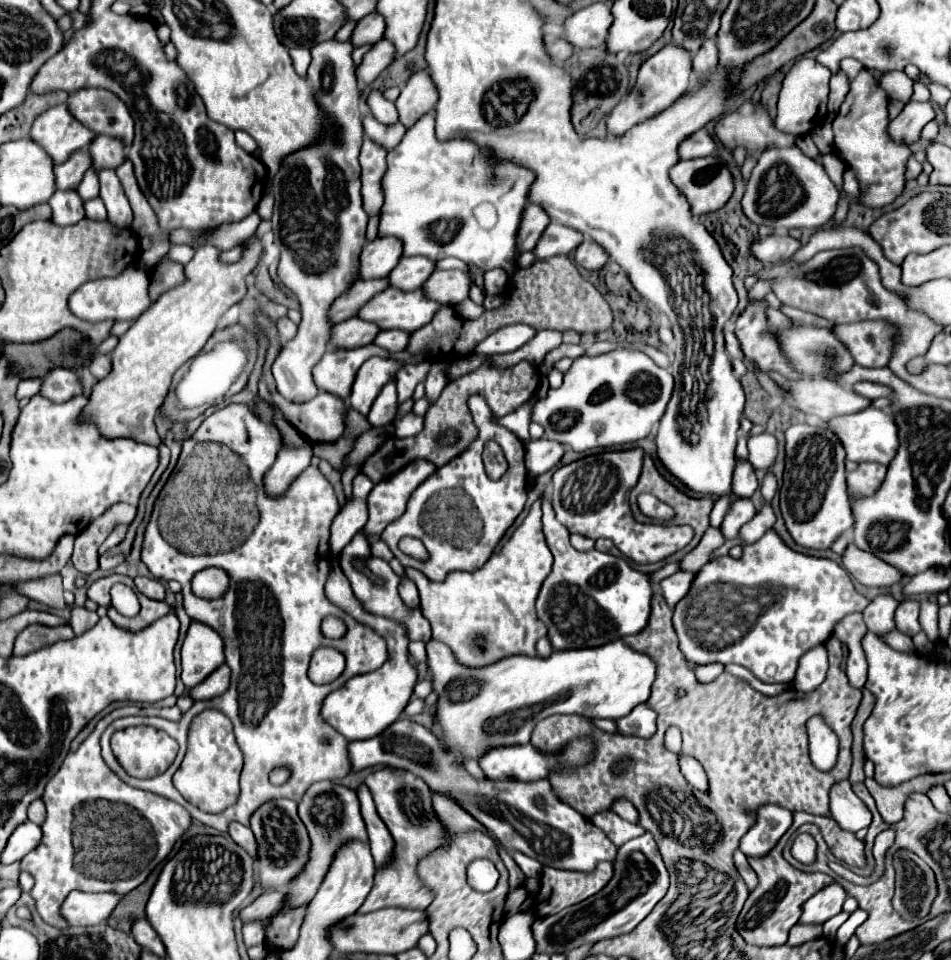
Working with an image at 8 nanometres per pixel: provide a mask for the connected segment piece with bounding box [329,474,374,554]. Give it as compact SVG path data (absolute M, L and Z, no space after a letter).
M358 474L354 478L352 498L347 500L330 526L329 546L334 554L338 554L352 536L364 528L368 520L367 498L372 488L374 482L368 476Z

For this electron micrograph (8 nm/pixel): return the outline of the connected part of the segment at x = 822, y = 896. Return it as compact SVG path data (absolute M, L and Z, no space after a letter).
M830 884L824 890L816 892L802 904L802 914L798 924L824 924L828 918L836 916L842 910L846 900L846 890L840 884Z

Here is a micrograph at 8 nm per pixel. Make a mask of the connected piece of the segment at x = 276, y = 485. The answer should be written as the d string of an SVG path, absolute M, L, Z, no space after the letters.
M280 442L280 452L278 452L278 458L276 458L276 464L270 468L270 472L264 476L264 484L266 484L266 490L272 494L272 496L278 496L280 492L284 492L290 482L306 468L310 466L310 460L312 460L312 450L306 450L306 448L292 448L284 442Z

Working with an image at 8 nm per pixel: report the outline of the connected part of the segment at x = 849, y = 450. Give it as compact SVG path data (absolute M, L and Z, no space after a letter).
M866 408L862 412L850 414L850 416L832 418L828 422L828 426L832 428L832 432L844 444L844 450L846 450L848 460L854 460L854 462L868 460L868 462L878 462L878 464L888 466L890 460L896 456L896 448L900 446L898 444L898 428L896 428L896 422L892 420L892 414L890 412L884 412L884 410Z

